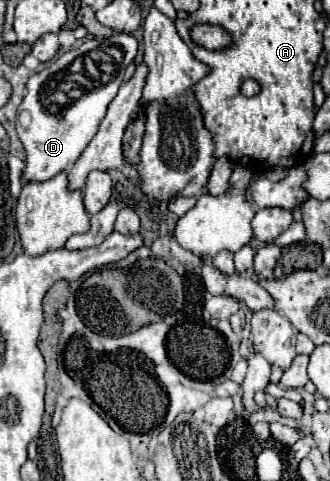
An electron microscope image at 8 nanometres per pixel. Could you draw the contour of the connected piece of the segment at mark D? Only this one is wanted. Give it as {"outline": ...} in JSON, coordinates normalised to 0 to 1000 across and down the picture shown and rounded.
{"outline":[[[355,69],[348,77],[367,77],[367,89],[379,85],[379,94],[361,94],[361,102],[373,102],[373,127],[361,131],[355,160],[318,177],[300,177],[300,181],[282,181],[276,189],[258,189],[233,210],[209,210],[203,218],[179,218],[179,189],[197,189],[185,181],[185,168],[191,168],[209,135],[233,119],[245,119],[282,102],[300,102],[300,94],[312,94],[312,81],[306,85],[300,81],[258,85],[245,98],[191,110],[185,119],[155,127],[136,143],[124,143],[118,152],[88,160],[82,198],[70,202],[70,210],[52,227],[52,277],[70,293],[76,314],[82,314],[82,347],[76,347],[70,376],[142,376],[142,372],[167,368],[203,343],[233,335],[233,326],[252,318],[252,310],[270,301],[270,293],[294,277],[294,264],[300,264],[306,247],[318,243],[324,218],[342,210],[342,202],[355,198],[355,189],[373,173],[373,148],[391,131],[403,131],[403,123],[415,114],[415,98],[421,98],[415,81],[391,69]]]}

